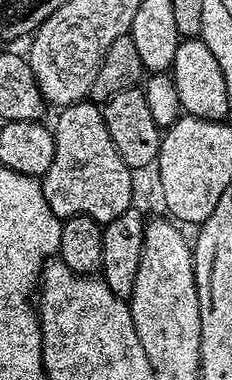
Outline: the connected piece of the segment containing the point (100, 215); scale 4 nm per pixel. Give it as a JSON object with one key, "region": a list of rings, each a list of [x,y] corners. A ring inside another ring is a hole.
{"region":[[[95,102],[73,103],[58,114],[53,123],[53,162],[41,177],[49,210],[62,221],[70,216],[88,216],[105,225],[113,222],[113,218],[121,218],[121,214],[132,208],[132,169],[125,166],[121,154],[117,154],[117,146],[113,146],[113,138],[109,138],[102,107]]]}

